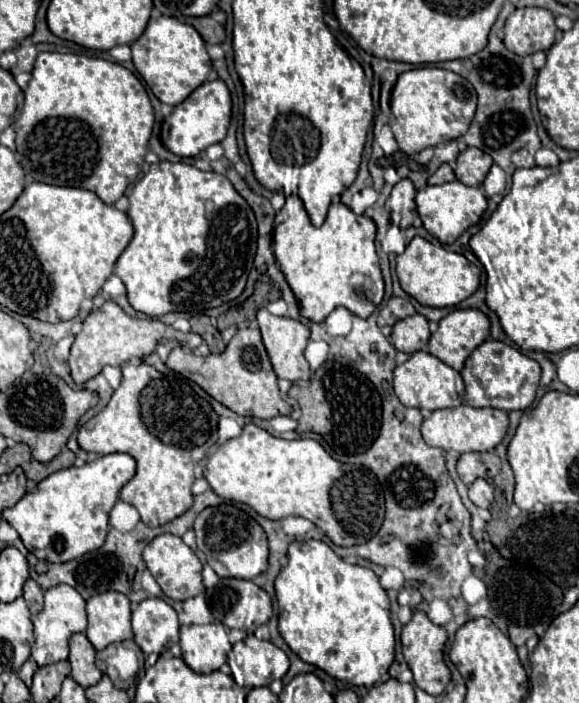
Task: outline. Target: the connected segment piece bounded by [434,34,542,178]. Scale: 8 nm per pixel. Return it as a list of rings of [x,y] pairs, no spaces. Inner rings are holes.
[[[490,34],[488,46],[478,54],[466,60],[438,62],[434,66],[460,74],[474,86],[478,94],[476,116],[468,132],[462,136],[466,146],[480,148],[482,152],[492,156],[492,160],[508,174],[508,178],[518,168],[532,168],[534,154],[542,146],[536,134],[536,122],[532,120],[532,112],[530,112],[530,86],[536,74],[536,68],[532,66],[532,58],[518,56],[506,50],[502,40]]]

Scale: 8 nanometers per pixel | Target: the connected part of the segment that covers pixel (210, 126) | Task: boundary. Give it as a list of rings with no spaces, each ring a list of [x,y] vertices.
[[[220,78],[212,82],[204,82],[182,104],[174,106],[168,118],[164,118],[160,132],[162,144],[176,156],[194,158],[200,152],[204,152],[208,146],[224,140],[230,124],[230,112],[232,112],[232,100],[226,84]]]

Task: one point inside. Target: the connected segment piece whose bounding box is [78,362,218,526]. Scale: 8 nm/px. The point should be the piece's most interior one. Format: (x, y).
(159, 419)

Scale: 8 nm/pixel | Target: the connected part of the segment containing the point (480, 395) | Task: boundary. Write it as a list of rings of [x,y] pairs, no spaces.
[[[486,340],[482,342],[466,360],[462,368],[464,378],[464,400],[472,408],[498,408],[498,410],[524,410],[534,402],[538,380],[540,380],[540,366],[532,358],[524,356],[516,348],[498,342],[498,340]]]

